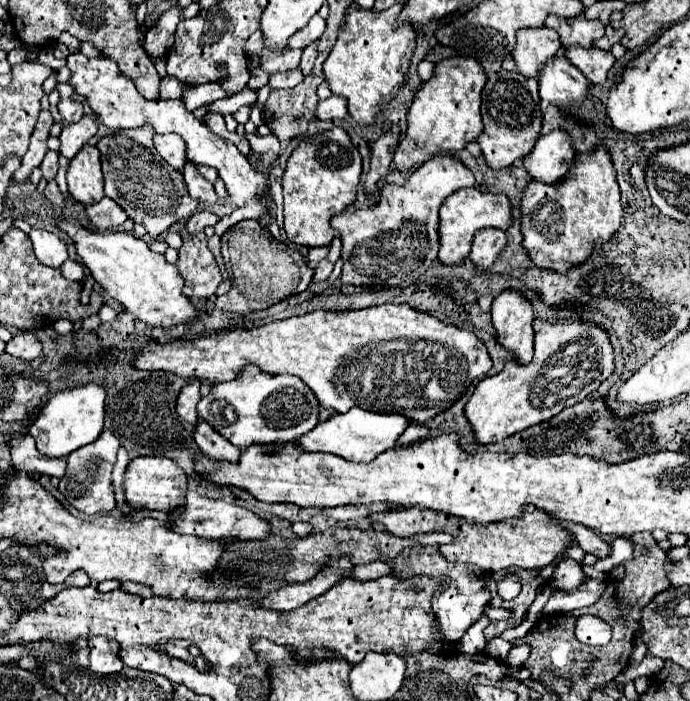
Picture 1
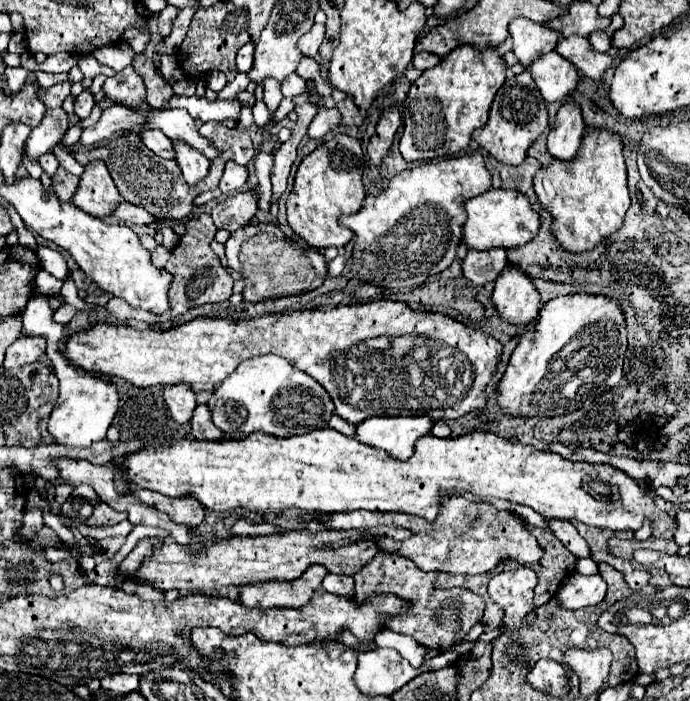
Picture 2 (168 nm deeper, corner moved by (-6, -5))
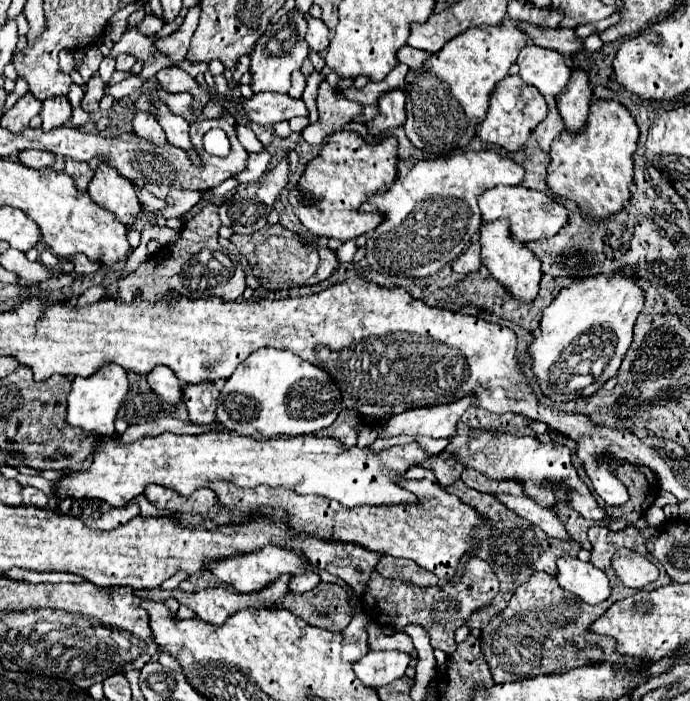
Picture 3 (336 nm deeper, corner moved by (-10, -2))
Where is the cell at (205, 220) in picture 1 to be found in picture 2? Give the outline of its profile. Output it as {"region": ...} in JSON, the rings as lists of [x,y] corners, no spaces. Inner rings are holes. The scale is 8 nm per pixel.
{"region":[[[240,192],[236,196],[226,198],[224,202],[216,204],[212,208],[212,220],[216,228],[224,228],[228,232],[234,232],[242,226],[246,226],[256,212],[256,194],[252,192]]]}

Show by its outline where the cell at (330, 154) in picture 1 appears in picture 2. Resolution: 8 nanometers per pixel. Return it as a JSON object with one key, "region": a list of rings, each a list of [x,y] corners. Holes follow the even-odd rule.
{"region":[[[336,134],[332,140],[320,144],[298,166],[294,188],[288,194],[286,212],[290,228],[308,242],[310,248],[342,248],[352,240],[352,232],[338,224],[342,214],[354,214],[364,200],[364,154],[356,138]]]}

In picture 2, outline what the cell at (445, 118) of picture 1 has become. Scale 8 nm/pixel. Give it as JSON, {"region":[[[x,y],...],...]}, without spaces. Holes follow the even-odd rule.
{"region":[[[454,48],[438,66],[426,70],[410,86],[404,102],[404,132],[400,136],[402,158],[406,162],[428,162],[434,158],[454,156],[468,148],[472,132],[488,122],[490,104],[504,78],[506,64],[494,48]]]}

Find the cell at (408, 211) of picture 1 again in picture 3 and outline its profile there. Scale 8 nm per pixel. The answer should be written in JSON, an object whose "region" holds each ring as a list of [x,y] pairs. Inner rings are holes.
{"region":[[[492,149],[418,161],[406,177],[400,177],[388,191],[372,195],[360,207],[364,213],[384,213],[384,223],[368,233],[368,265],[374,271],[398,277],[426,277],[436,273],[456,261],[468,249],[474,233],[478,233],[482,223],[478,197],[490,187],[520,185],[522,181],[524,167]]]}

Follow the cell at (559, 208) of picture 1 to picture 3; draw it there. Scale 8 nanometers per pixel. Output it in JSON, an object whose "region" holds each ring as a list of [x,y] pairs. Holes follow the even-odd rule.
{"region":[[[594,99],[590,103],[590,113],[586,119],[584,129],[572,133],[572,131],[562,131],[550,149],[550,165],[548,165],[548,187],[552,189],[554,195],[566,197],[576,201],[582,207],[582,213],[586,219],[604,219],[612,213],[618,213],[626,201],[630,199],[630,189],[628,185],[632,183],[632,155],[638,149],[638,137],[640,131],[636,127],[634,117],[628,113],[628,109],[622,103],[608,101],[608,99]]]}

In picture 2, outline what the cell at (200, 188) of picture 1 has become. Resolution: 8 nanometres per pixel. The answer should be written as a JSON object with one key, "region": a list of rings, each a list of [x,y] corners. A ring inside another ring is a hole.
{"region":[[[174,142],[174,148],[178,154],[176,162],[180,164],[180,168],[184,168],[182,174],[190,186],[196,186],[200,180],[204,180],[208,176],[210,162],[206,160],[206,156],[202,156],[200,152],[196,152],[194,148],[190,148],[182,142]]]}

